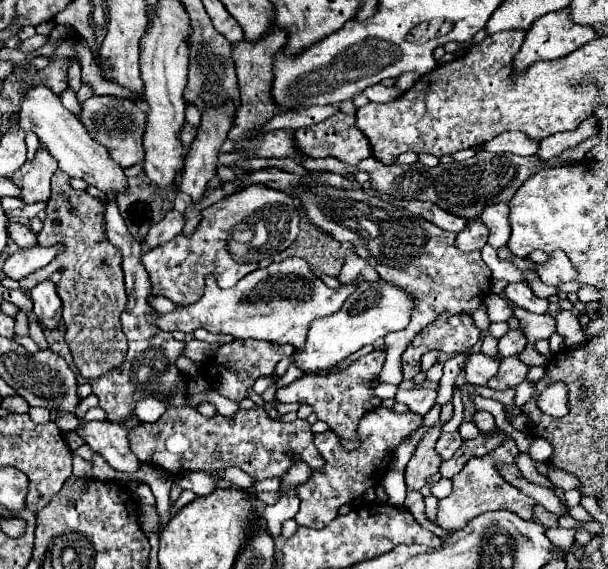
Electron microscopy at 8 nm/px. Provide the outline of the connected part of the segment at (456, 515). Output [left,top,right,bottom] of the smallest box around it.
[437,439,533,533]

